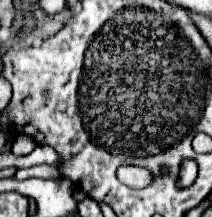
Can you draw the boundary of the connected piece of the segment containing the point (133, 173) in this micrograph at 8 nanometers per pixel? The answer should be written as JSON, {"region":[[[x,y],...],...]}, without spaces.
{"region":[[[119,166],[117,178],[131,188],[145,188],[153,182],[153,174],[143,166]]]}

